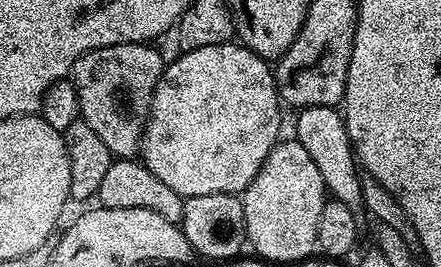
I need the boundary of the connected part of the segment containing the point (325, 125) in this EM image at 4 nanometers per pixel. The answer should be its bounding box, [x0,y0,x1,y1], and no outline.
[294,106,364,212]

